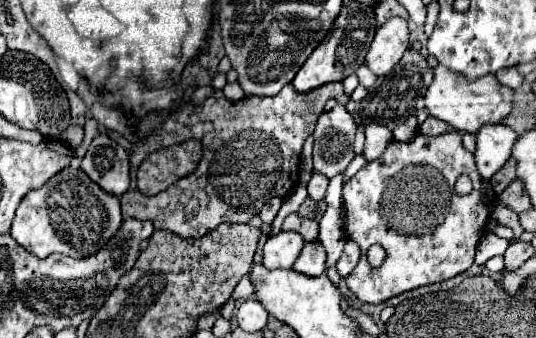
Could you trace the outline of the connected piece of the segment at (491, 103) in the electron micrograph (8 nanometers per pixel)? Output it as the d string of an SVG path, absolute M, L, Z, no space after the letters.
M438 64L434 68L434 80L426 92L426 110L452 126L454 130L466 134L476 134L486 124L500 124L512 110L514 90L508 86L502 86L494 74L486 74L476 80L466 80L462 74L456 74L454 70Z

